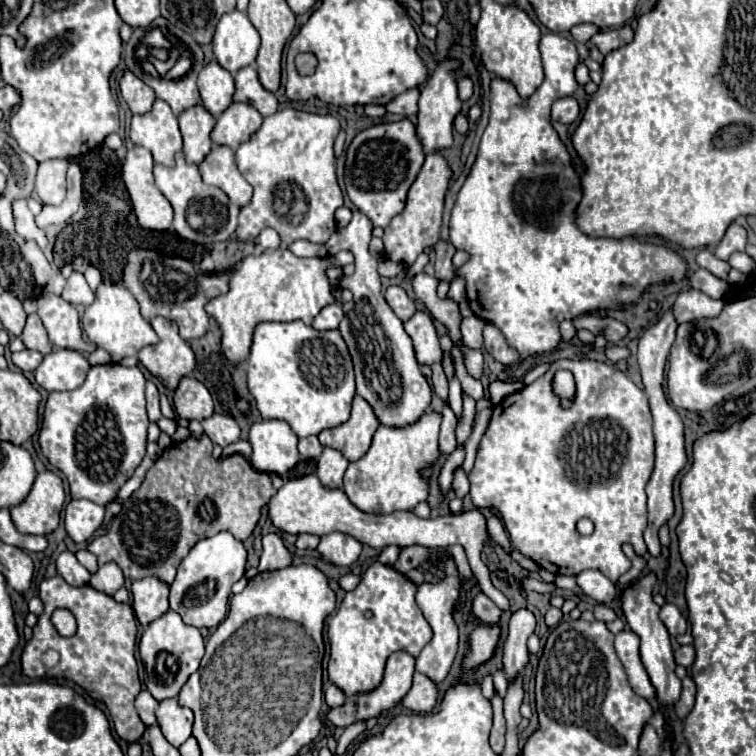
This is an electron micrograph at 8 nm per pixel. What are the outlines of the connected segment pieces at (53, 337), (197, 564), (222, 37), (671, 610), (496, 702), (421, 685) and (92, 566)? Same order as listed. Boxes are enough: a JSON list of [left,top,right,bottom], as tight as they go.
[[39,293,87,351],[169,531,247,629],[213,11,261,75],[659,603,687,637],[491,691,505,755],[401,673,439,713],[75,551,97,573]]

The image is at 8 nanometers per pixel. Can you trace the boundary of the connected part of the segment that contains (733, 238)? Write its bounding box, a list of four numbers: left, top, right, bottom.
[713,223,747,261]

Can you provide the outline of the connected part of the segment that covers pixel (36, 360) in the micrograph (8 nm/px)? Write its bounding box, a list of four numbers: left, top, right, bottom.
[13,349,43,371]

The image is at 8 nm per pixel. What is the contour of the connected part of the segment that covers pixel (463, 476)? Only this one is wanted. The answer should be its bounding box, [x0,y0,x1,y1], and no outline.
[451,467,469,497]

